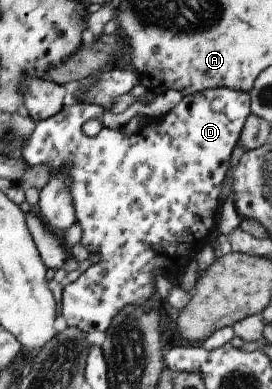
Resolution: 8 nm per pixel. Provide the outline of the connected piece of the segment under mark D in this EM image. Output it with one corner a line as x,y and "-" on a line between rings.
230,87
209,88
198,94
184,96
176,106
159,118
150,118
145,122
142,121
138,129
132,134
126,133
125,125
122,129
109,129
103,127
101,131
94,137
88,137
84,133
84,123
90,119
101,120
104,117
105,109
100,105
80,104
69,102
58,115
50,117
45,121
38,122
33,135
30,135
30,141
24,147
24,159
30,166
45,165
51,177
54,177
58,171
62,171
62,175
70,175
72,181
72,197
74,197
74,209
76,209
76,219
78,225
82,228
81,245
83,245
89,253
100,254
101,259
90,265
74,282
64,286
61,293
61,316
60,321
63,327
76,327
82,331
91,333
100,331
106,333
113,325
114,319
126,309
126,307
144,307
148,306
148,301
154,297
156,292
156,283
154,282
154,272
159,271
161,276
167,278
176,278
179,271
184,272
188,263
196,259
196,255
202,251
202,247
212,245
214,230
219,231
220,215
223,215
223,205
225,201
220,201
220,191
222,191
222,183
226,179
226,173
230,171
230,161
232,161
232,153
236,143
242,137
242,129
246,119
252,114
251,109
251,93
236,91

